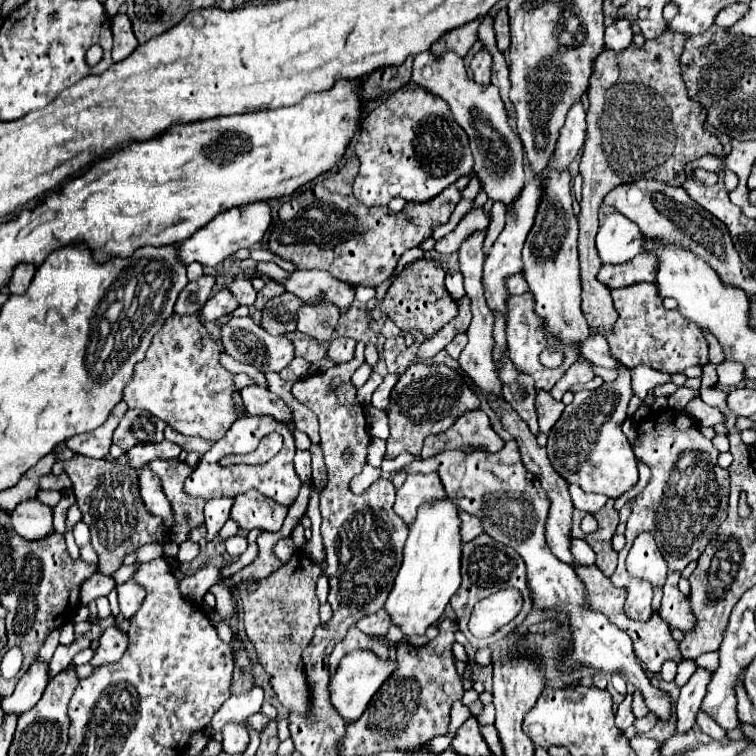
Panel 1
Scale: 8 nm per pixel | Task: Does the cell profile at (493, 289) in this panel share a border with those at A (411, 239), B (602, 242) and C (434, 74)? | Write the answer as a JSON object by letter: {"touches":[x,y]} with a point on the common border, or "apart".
{"A":"apart","B":"apart","C":{"touches":[518,195]}}

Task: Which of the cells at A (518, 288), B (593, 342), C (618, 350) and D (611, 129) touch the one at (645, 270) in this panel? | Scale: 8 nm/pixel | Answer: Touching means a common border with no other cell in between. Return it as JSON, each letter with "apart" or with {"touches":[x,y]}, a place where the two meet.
{"A":"apart","B":"apart","C":{"touches":[633,284]},"D":{"touches":[600,280]}}

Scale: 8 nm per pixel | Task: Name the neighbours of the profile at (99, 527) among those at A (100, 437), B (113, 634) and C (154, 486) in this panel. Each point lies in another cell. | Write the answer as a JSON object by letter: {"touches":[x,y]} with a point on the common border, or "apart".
{"A":{"touches":[89,456]},"B":"apart","C":{"touches":[145,505]}}

